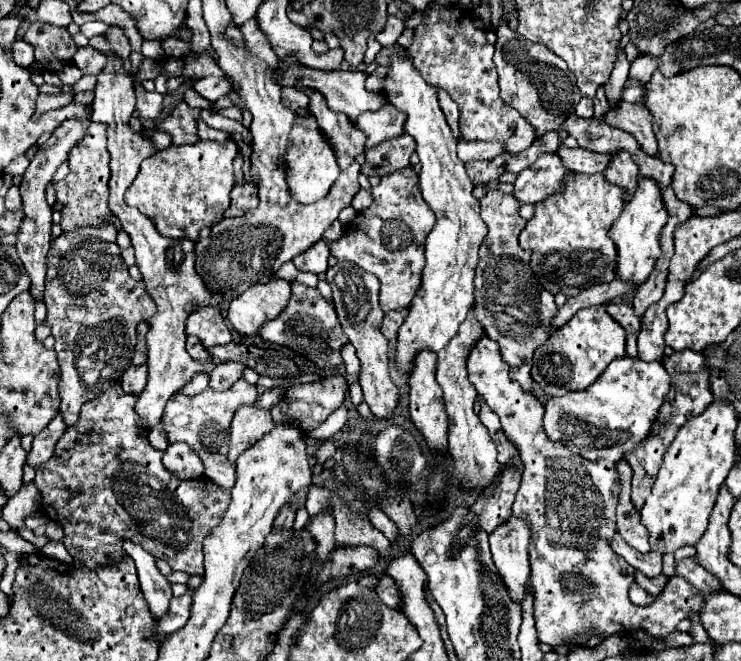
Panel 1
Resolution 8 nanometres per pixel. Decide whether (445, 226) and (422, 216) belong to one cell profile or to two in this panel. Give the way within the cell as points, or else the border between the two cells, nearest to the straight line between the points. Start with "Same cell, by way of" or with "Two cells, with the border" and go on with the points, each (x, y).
Two cells, with the border (425, 261), (425, 241), (435, 226), (435, 215), (433, 215), (432, 209), (428, 206), (428, 203), (425, 203), (424, 197), (421, 195), (419, 177)

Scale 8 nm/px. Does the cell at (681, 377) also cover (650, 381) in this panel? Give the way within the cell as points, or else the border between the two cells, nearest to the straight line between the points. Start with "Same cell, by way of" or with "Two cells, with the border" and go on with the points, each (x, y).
Two cells, with the border (656, 421), (657, 413), (660, 413), (660, 408), (662, 404), (665, 404), (672, 387), (671, 376), (666, 368), (664, 368), (662, 361)

